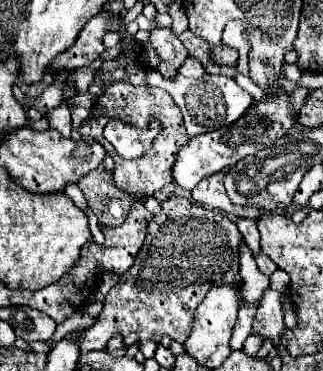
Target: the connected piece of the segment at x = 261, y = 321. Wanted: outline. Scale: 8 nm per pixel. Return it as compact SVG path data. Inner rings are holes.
M268 289L262 297L258 315L254 319L254 327L252 327L252 335L260 335L262 341L264 339L278 339L278 335L284 329L284 319L282 319L282 301L280 301L280 293L274 293L272 289Z

